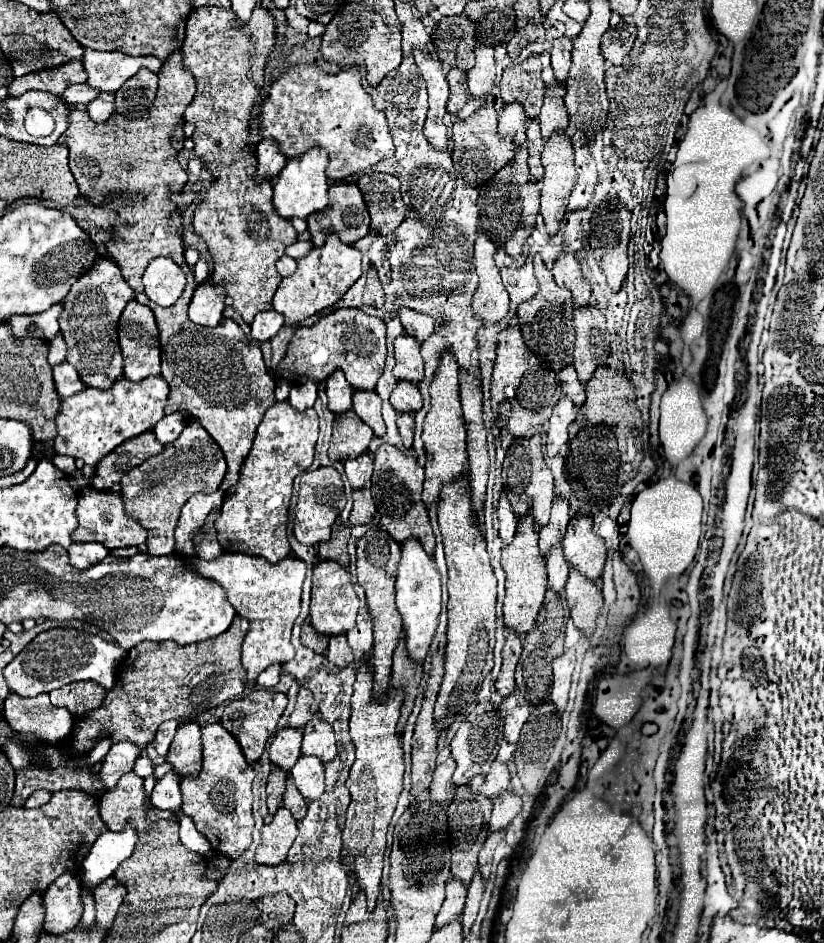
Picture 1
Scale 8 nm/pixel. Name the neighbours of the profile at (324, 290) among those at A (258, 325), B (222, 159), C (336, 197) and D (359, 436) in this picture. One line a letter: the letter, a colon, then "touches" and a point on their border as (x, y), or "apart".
A: touches (280, 313)
B: touches (274, 293)
C: touches (340, 238)
D: apart

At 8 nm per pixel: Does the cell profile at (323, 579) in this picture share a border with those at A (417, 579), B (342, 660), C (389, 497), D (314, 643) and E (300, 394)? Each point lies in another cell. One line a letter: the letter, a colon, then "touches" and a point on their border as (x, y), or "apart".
A: apart
B: touches (338, 634)
C: apart
D: touches (317, 629)
E: apart

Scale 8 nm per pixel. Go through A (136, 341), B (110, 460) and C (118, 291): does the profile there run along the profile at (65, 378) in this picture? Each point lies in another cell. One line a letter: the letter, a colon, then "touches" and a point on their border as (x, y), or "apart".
A: apart
B: apart
C: touches (77, 372)

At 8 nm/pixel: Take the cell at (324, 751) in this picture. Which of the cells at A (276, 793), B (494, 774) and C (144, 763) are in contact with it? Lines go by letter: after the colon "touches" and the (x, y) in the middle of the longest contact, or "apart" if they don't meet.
A: apart
B: apart
C: apart

